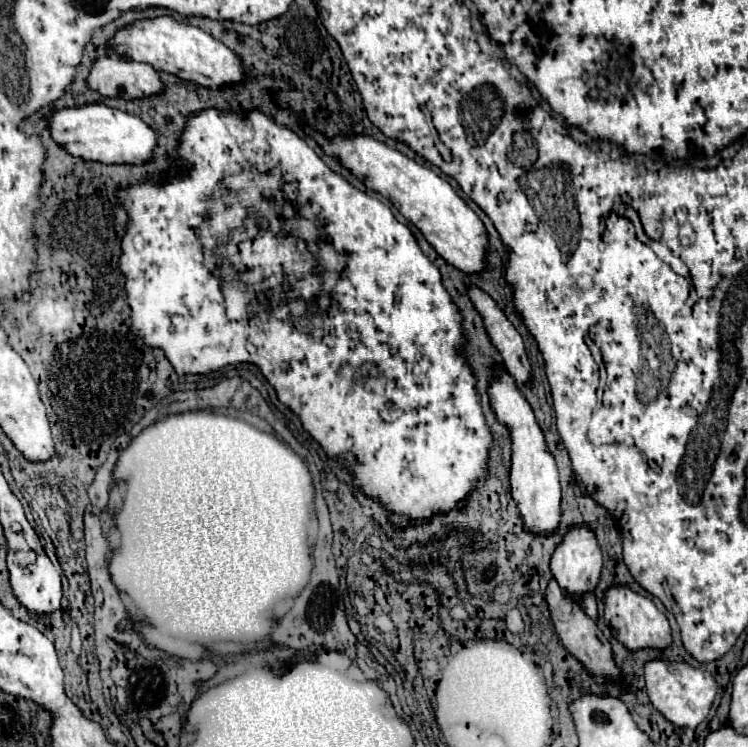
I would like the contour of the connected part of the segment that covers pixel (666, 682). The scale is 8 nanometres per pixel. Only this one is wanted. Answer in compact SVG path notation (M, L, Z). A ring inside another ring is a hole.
M651 661L645 665L645 683L653 707L673 725L683 725L691 729L695 729L699 723L707 719L717 693L715 679L707 671L695 669L687 663Z

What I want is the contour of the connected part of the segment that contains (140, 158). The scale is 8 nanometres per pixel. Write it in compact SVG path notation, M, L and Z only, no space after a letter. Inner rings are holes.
M83 105L57 111L51 115L51 135L63 145L71 155L107 163L107 165L143 165L149 163L155 155L159 143L157 131L149 127L141 117L111 109L107 105Z

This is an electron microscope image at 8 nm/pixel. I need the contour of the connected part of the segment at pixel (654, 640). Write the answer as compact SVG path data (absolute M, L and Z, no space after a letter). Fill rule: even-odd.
M611 587L605 595L605 623L611 627L613 637L629 651L639 649L667 649L671 645L671 627L667 617L655 607L655 603L625 587Z

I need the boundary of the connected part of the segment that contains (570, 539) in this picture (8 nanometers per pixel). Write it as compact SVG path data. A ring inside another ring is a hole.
M573 527L563 537L563 543L555 549L555 553L551 557L551 573L553 573L555 581L559 583L563 593L567 597L571 597L577 605L583 605L583 595L585 593L595 591L595 587L601 579L601 567L603 567L601 549L597 547L593 531L589 531L587 527Z

